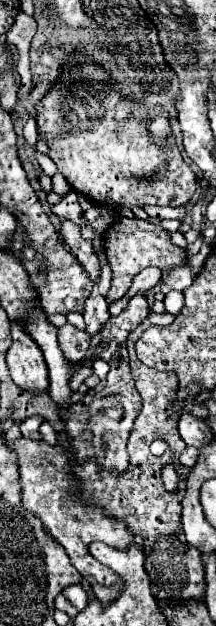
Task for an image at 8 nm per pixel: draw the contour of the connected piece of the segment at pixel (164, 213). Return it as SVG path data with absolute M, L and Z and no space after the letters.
M147 207L147 215L157 219L157 221L163 221L163 219L183 219L187 215L185 207L179 207L179 209L173 209L173 207Z

